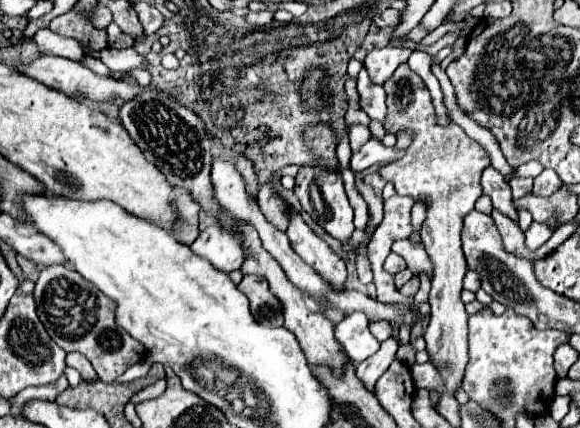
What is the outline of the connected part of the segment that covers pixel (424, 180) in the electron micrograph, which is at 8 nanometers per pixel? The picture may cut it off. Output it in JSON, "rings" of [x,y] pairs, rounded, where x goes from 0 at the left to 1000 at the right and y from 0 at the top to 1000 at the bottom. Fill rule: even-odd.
{"rings":[[[691,152],[660,199],[667,217],[667,269],[664,269],[664,306],[667,311],[712,311],[709,339],[698,362],[674,386],[664,386],[653,404],[664,423],[681,432],[688,456],[705,456],[712,465],[733,465],[740,474],[736,512],[726,530],[726,558],[736,596],[747,610],[747,657],[743,657],[743,745],[733,773],[736,825],[743,829],[743,848],[757,862],[767,886],[771,914],[784,918],[791,904],[802,853],[805,853],[805,727],[795,703],[798,647],[805,633],[802,596],[795,582],[795,526],[798,507],[816,488],[819,470],[833,456],[829,442],[829,404],[847,386],[843,357],[788,292],[757,292],[753,264],[743,236],[743,222],[729,194],[729,185],[705,161],[705,152]]]}

